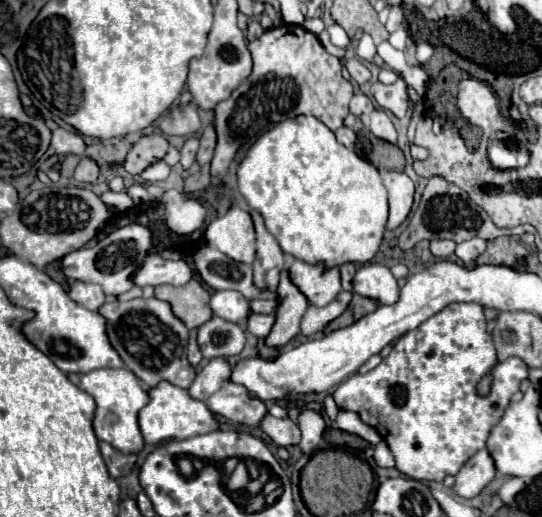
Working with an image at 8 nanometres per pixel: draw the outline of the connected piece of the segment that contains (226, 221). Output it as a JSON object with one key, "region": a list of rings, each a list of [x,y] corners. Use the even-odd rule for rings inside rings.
{"region":[[[232,207],[224,217],[214,219],[206,229],[206,239],[240,263],[252,263],[256,255],[254,223],[248,211]]]}

